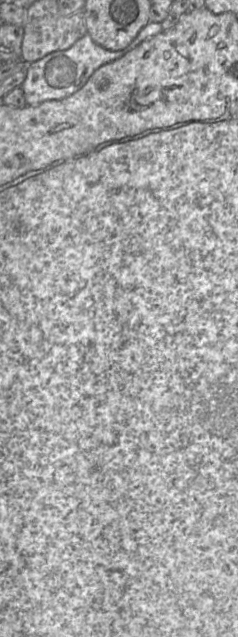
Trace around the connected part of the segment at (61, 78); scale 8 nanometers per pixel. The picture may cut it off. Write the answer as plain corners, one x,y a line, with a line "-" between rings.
149,22
126,48
119,51
110,51
103,48
86,33
70,48
50,53
38,61
27,64
27,75
21,85
26,105
38,106
45,101
69,97
81,89
98,68
123,57
143,41
162,31
161,23

